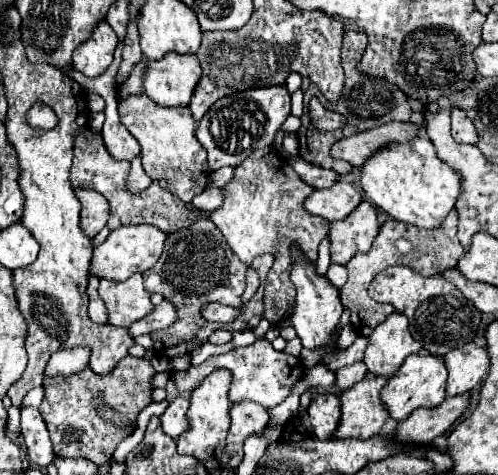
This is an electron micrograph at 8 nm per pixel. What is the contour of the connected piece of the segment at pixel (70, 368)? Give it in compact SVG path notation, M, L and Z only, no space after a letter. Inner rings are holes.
M73 347L65 351L57 351L51 355L47 369L45 369L45 379L57 379L57 377L69 377L73 373L83 371L89 363L89 351L87 347Z

